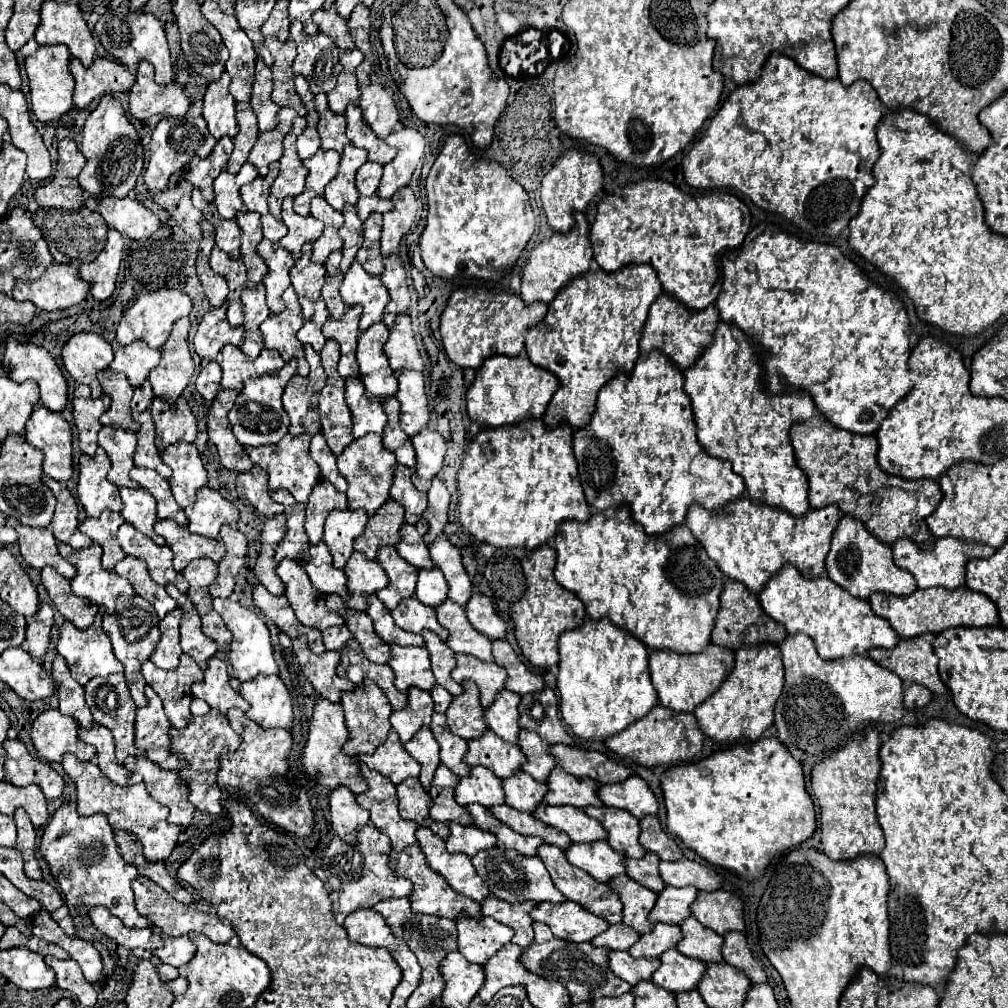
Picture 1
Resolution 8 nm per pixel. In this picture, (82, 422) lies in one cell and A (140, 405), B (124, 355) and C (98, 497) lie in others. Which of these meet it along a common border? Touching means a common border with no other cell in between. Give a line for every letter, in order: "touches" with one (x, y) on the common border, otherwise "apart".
A: apart
B: apart
C: touches (93, 453)

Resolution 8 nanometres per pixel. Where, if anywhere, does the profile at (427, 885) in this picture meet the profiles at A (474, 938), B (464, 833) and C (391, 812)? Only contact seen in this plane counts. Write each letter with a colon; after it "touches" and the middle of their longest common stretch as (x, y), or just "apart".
A: touches (469, 918)
B: apart
C: touches (404, 848)

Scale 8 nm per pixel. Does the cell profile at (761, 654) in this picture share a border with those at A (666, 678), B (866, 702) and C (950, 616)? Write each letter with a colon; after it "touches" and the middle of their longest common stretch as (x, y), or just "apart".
A: touches (720, 684)
B: touches (783, 682)
C: apart

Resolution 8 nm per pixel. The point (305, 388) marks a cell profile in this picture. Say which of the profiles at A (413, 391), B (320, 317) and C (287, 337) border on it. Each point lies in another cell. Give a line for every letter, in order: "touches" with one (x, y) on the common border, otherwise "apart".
A: apart
B: touches (312, 348)
C: touches (307, 362)

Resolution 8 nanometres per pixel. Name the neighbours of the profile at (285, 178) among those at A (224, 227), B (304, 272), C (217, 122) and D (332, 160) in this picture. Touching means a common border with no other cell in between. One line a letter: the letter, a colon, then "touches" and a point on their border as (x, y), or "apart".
A: apart
B: apart
C: apart
D: touches (305, 179)

